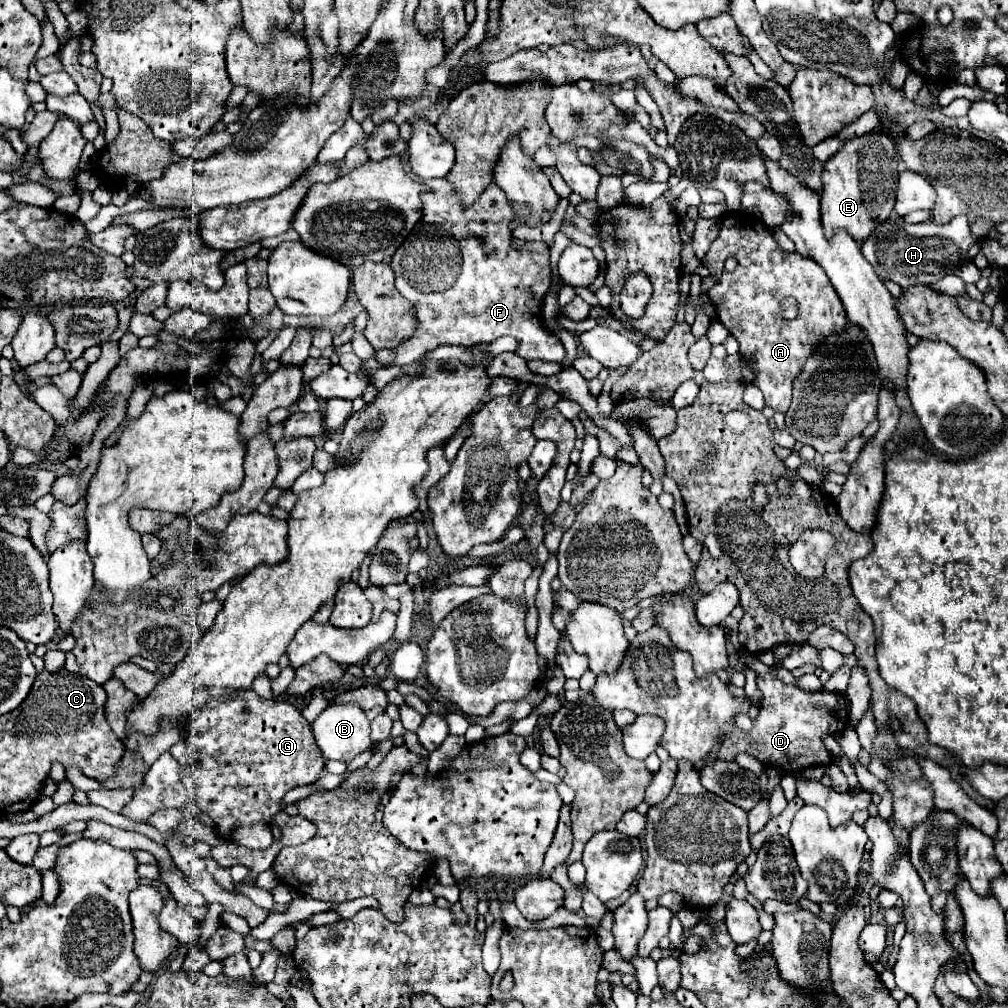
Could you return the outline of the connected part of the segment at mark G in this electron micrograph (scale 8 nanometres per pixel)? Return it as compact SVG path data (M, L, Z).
M253 690L233 692L195 712L189 720L187 742L197 806L215 820L215 830L219 836L223 836L227 842L237 842L253 850L271 846L273 834L269 828L269 818L279 812L283 796L291 788L317 782L325 766L325 758L311 734L311 724L301 716L301 712L287 702L265 700Z

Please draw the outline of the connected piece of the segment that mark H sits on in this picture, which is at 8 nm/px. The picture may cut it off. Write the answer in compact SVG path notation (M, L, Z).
M893 212L885 224L877 226L877 230L865 238L865 242L861 242L861 254L875 268L881 280L891 280L901 288L911 288L919 284L935 284L943 276L953 274L965 262L969 248L983 244L983 240L973 236L965 214L957 214L947 224L909 224L903 216Z

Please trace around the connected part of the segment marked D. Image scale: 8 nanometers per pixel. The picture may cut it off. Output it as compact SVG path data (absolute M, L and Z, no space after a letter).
M771 674L757 676L757 688L763 694L759 718L753 722L753 730L743 734L737 726L725 736L719 758L735 760L737 752L749 752L763 764L775 764L781 770L793 774L801 768L829 764L831 754L823 746L825 734L839 734L847 726L847 702L839 694L831 694L825 690L805 692L795 684L783 684Z

